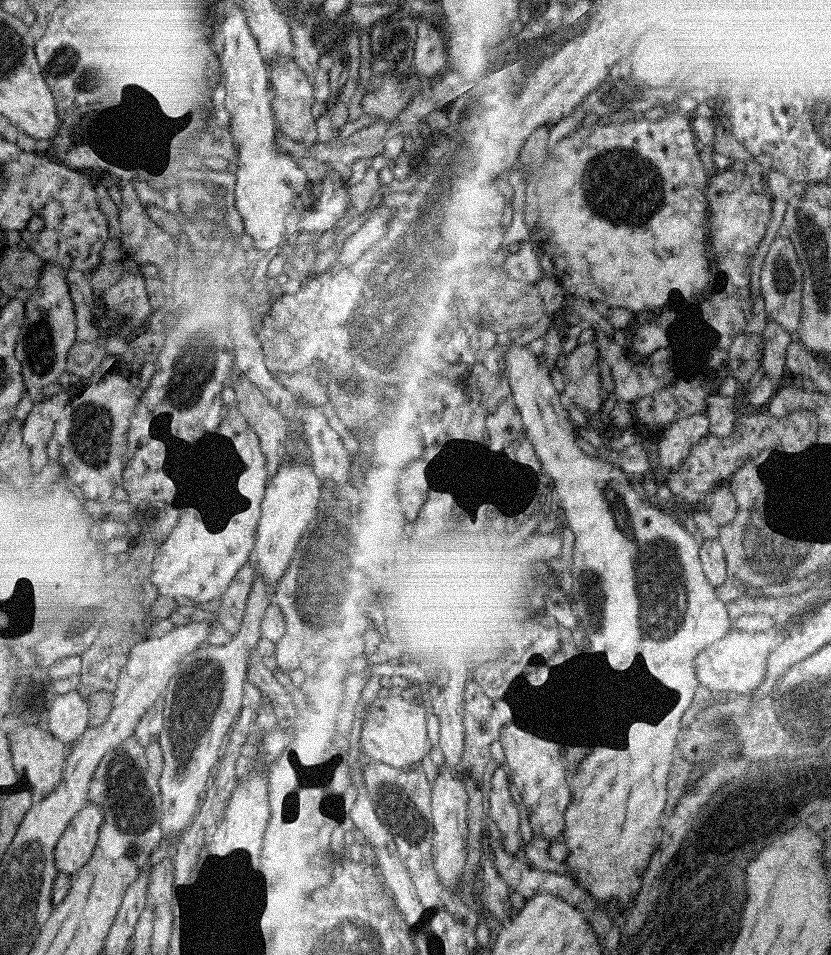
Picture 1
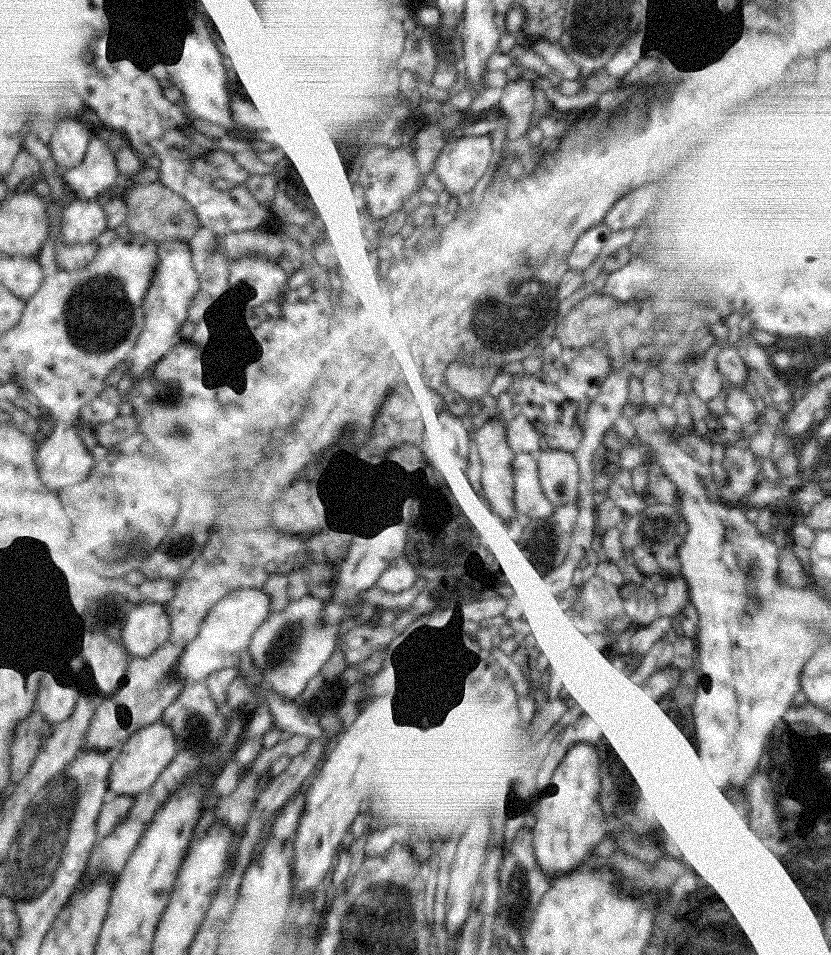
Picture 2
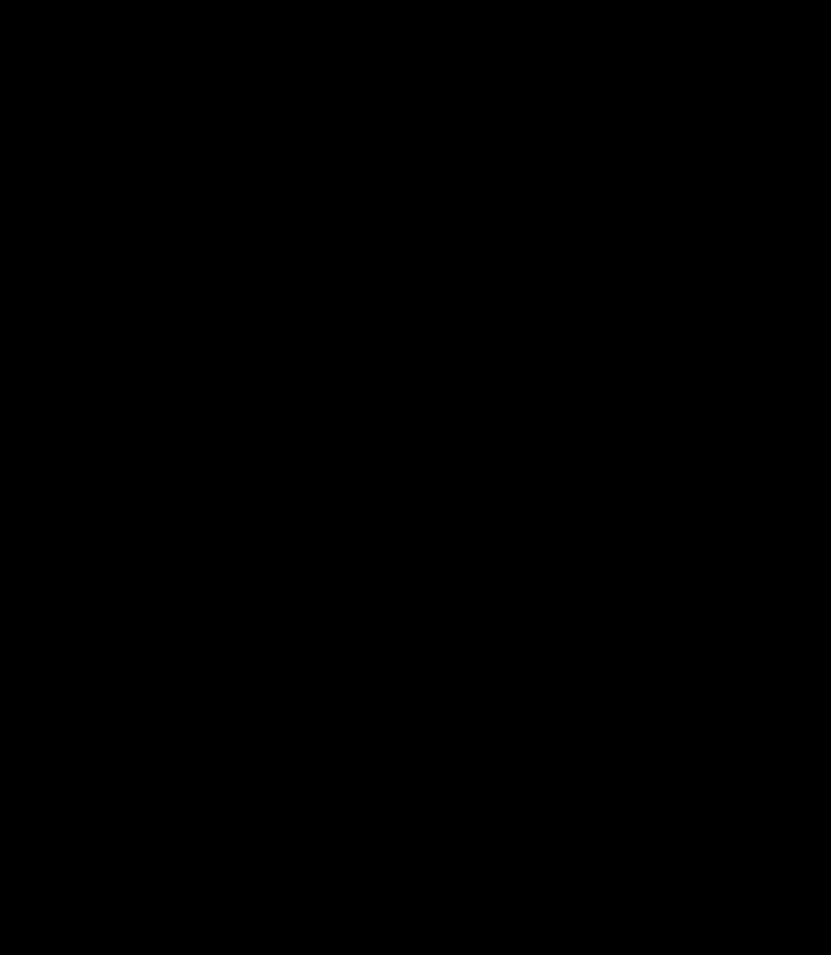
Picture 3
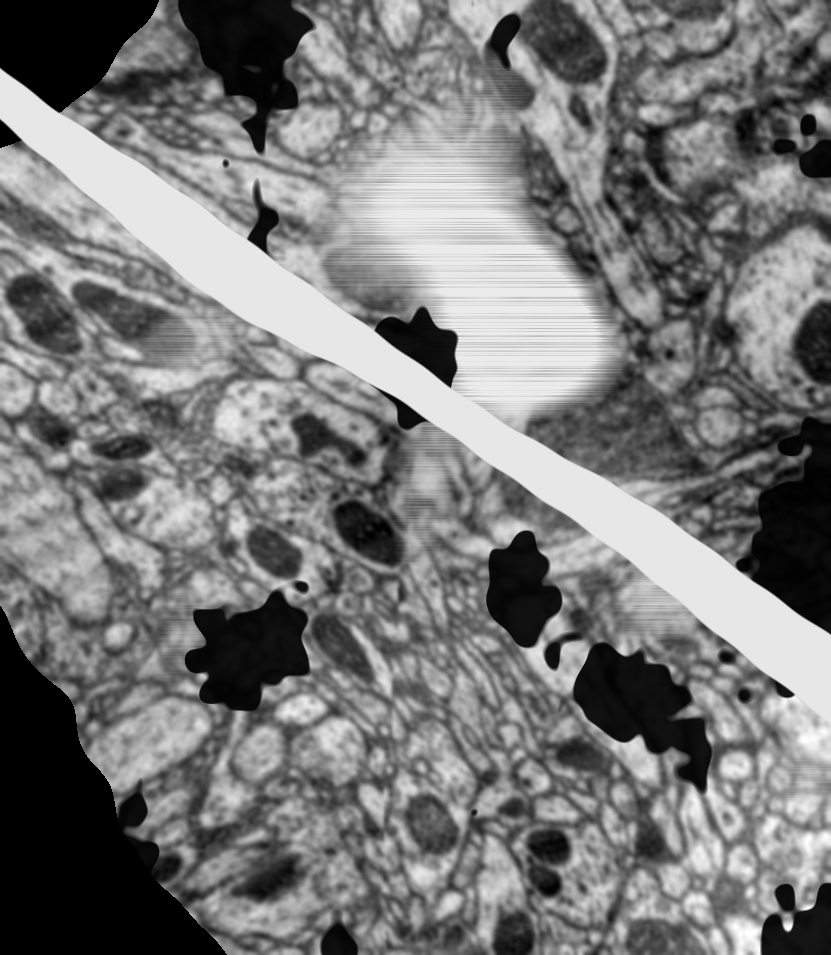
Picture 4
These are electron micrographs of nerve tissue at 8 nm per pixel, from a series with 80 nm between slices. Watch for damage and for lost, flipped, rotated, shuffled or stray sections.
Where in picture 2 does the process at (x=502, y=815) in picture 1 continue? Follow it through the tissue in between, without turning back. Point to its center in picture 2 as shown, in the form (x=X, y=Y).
(x=589, y=730)

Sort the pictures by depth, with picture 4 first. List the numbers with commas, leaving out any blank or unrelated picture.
4, 1, 2

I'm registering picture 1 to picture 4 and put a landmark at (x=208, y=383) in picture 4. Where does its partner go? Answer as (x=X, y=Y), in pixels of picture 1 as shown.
(x=193, y=621)

